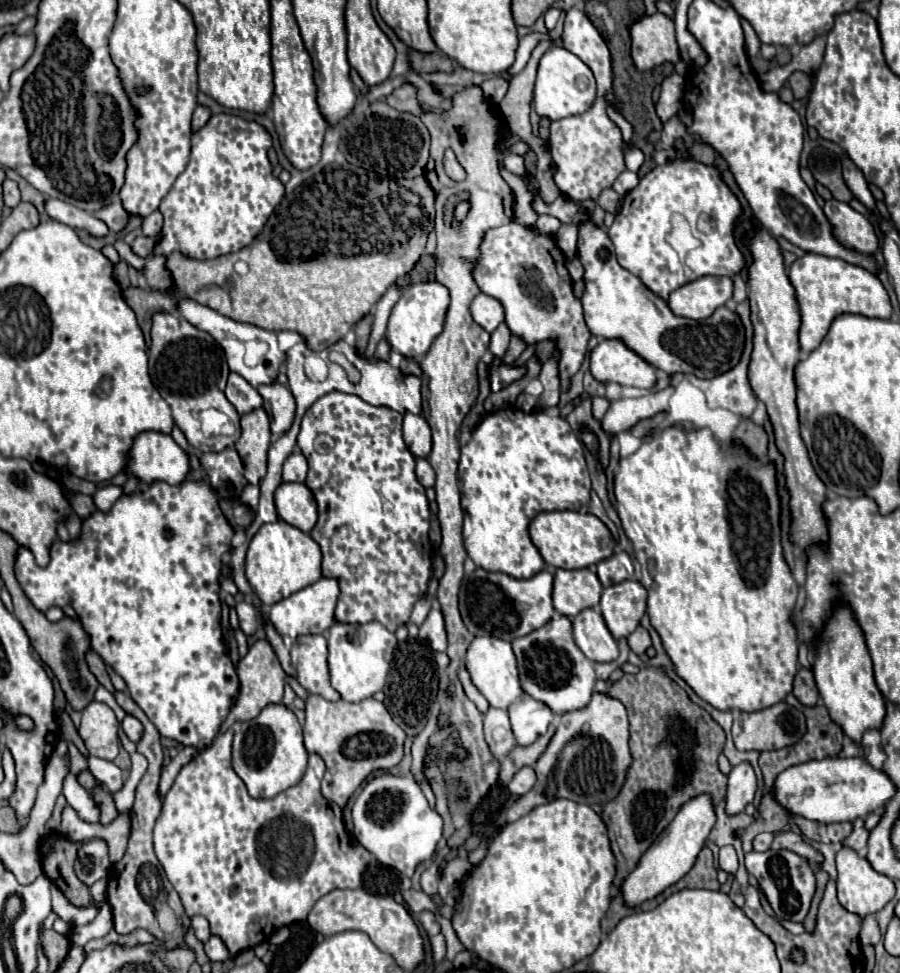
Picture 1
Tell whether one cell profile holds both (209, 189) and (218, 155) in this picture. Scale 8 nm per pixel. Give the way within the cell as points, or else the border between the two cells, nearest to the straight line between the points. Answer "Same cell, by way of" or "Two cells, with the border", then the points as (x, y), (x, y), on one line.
Same cell, by way of (204, 171)

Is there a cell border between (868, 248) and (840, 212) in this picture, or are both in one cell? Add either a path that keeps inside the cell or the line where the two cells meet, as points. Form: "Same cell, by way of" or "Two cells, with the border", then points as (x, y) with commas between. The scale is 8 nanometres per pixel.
Same cell, by way of (850, 236), (844, 210)

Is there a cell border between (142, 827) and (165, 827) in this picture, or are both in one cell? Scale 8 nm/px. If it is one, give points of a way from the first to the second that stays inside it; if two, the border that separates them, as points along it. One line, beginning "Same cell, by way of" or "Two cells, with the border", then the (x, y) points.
Two cells, with the border (163, 799), (162, 811), (160, 817), (156, 820), (153, 829), (153, 845), (155, 848), (156, 856), (160, 861), (163, 871)

